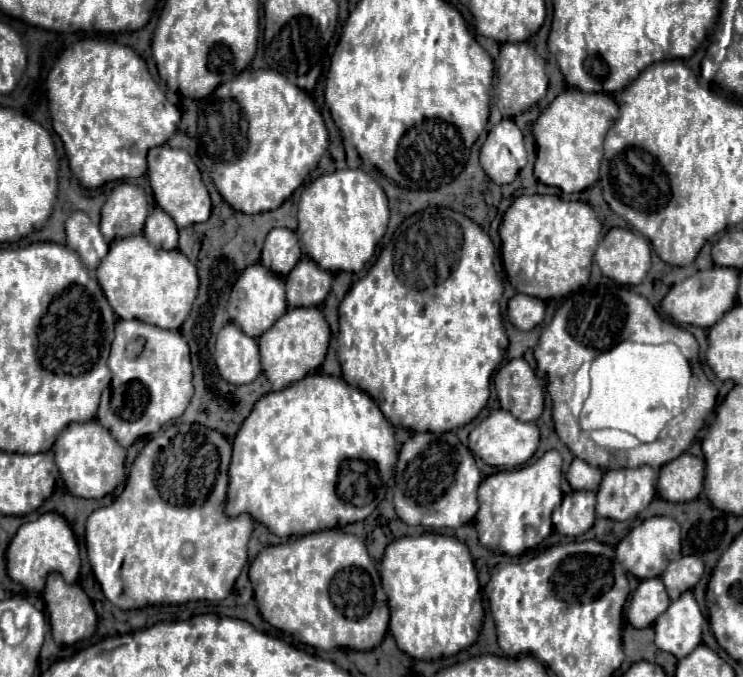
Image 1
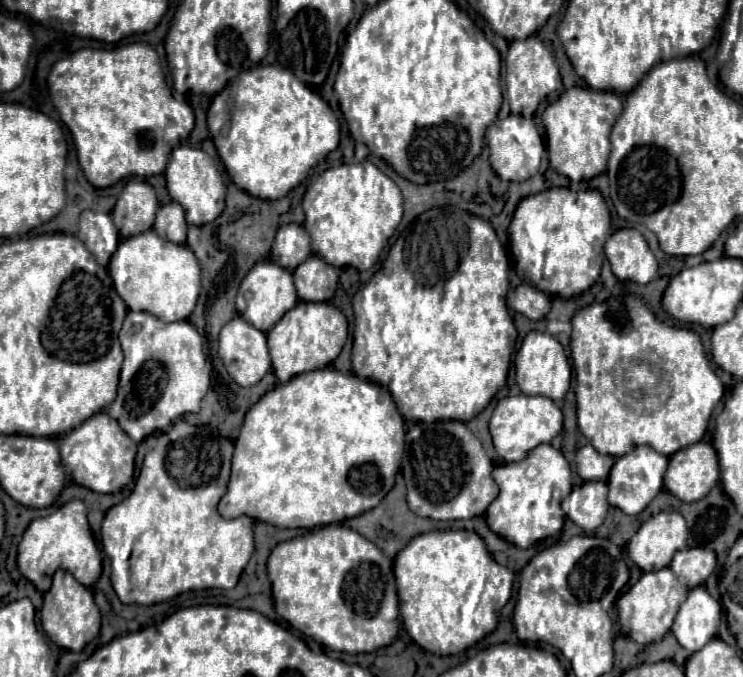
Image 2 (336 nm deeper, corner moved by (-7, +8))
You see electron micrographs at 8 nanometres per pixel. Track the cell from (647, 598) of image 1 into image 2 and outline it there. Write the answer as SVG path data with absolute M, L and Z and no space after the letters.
M670 568L642 574L642 578L616 602L616 616L622 632L642 646L660 642L670 632L674 616L682 606L682 600L686 600L686 594L688 590L682 588L682 584L678 584L678 578L674 576L674 572L670 572Z

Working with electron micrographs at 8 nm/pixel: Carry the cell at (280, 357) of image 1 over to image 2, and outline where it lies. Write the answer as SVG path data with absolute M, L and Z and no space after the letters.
M298 302L290 312L282 316L282 320L266 334L272 368L280 382L288 382L290 378L326 368L336 360L348 336L346 316L328 302Z

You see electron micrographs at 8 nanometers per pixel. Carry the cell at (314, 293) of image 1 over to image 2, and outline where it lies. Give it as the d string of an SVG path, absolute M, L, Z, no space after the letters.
M310 256L294 270L294 284L300 300L326 302L338 288L338 270L320 256Z

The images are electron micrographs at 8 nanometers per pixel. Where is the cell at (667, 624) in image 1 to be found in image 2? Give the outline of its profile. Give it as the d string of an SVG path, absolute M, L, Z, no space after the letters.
M704 586L692 588L686 602L682 604L672 634L688 652L696 652L718 632L722 606L708 594Z

